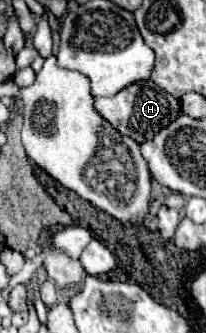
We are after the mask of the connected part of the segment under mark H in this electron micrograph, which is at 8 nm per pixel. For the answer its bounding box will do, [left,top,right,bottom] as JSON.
[94,80,180,144]

